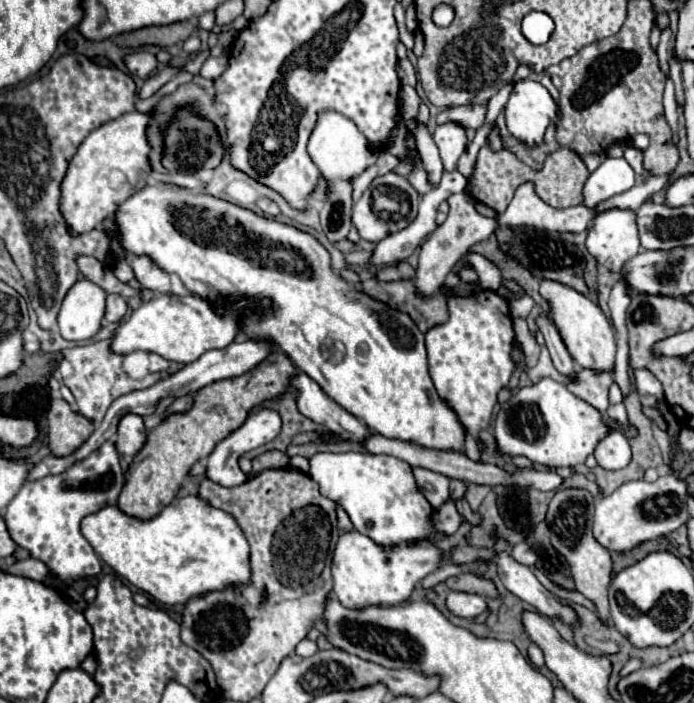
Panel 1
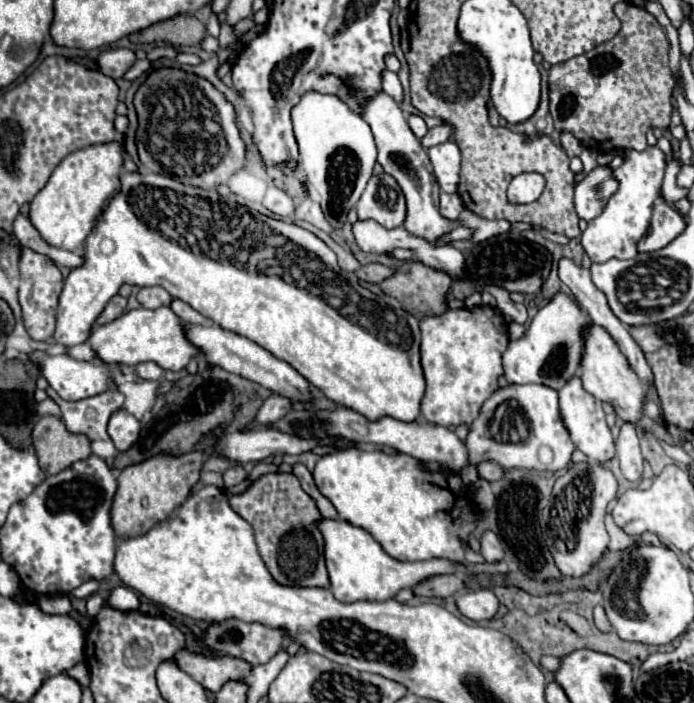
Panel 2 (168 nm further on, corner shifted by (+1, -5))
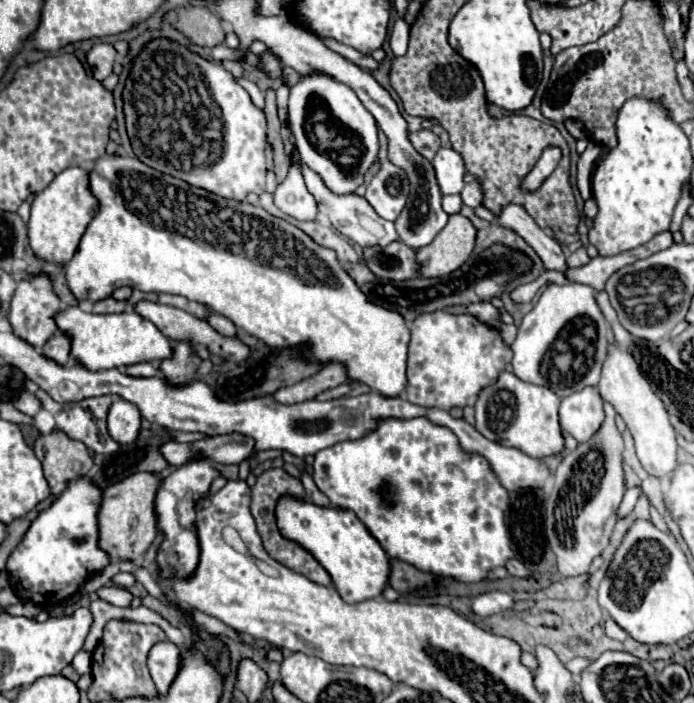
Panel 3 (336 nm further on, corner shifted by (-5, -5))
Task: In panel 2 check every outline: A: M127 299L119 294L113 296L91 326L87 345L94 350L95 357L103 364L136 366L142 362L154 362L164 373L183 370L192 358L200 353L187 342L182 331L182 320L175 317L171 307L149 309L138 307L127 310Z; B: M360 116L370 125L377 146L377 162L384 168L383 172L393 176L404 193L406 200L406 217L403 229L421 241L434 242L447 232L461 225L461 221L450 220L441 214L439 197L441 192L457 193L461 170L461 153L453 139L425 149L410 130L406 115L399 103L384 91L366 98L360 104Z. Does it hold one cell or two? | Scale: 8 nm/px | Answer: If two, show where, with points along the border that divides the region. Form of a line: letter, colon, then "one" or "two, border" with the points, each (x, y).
A: two, border (125, 311), (106, 323), (95, 325)
B: two, border (427, 149), (426, 153), (441, 191)

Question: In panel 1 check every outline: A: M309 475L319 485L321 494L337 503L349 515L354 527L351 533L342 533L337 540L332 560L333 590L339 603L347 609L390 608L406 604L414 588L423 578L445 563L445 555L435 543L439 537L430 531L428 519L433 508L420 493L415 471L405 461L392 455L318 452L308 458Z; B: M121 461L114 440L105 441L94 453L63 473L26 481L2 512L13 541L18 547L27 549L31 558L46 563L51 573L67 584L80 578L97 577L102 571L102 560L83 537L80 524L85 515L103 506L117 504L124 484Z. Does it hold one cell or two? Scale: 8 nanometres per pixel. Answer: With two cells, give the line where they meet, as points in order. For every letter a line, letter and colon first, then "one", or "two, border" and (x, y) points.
A: two, border (354, 530), (356, 529), (370, 536), (385, 547), (416, 542), (434, 544)
B: one

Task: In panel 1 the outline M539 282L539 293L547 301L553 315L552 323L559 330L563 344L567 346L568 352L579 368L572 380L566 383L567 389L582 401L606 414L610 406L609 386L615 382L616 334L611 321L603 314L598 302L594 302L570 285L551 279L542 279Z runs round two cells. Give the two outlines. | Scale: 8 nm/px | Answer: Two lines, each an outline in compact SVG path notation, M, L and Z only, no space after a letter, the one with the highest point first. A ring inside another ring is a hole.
M542 279L539 281L539 293L553 315L553 325L559 330L563 344L567 346L579 369L614 370L616 361L616 334L598 302L586 294L565 285L560 281Z
M577 369L566 386L573 395L606 414L610 406L609 386L614 382L614 370Z

